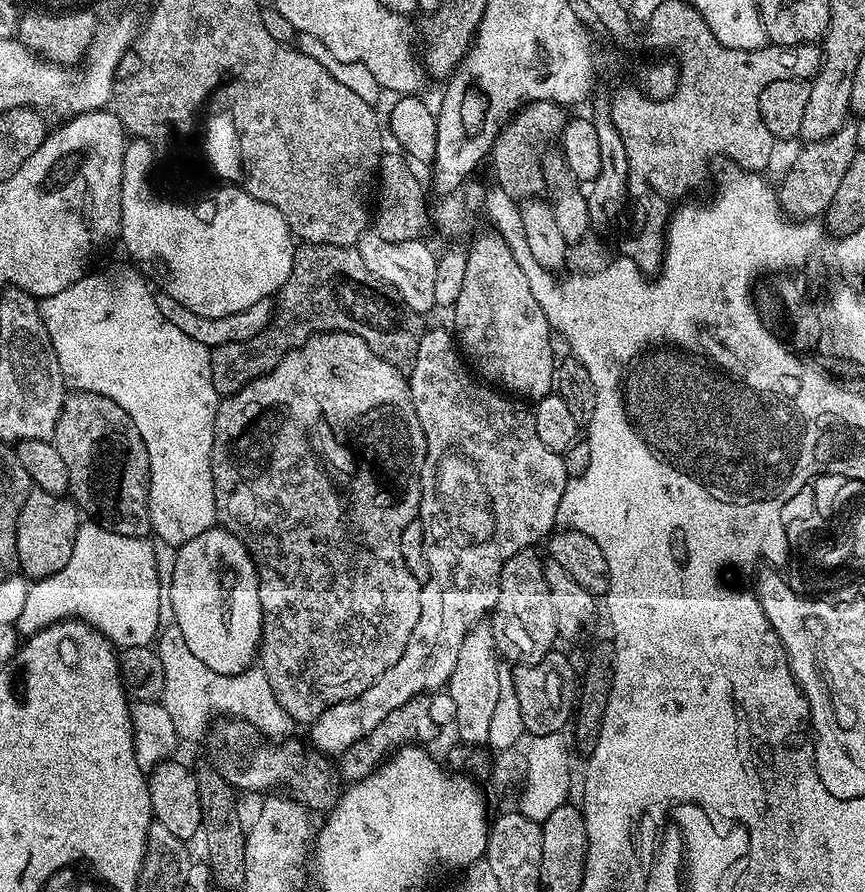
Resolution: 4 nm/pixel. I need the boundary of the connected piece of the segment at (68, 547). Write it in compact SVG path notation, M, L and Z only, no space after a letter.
M33 487L16 523L16 562L19 571L33 582L50 578L62 570L74 551L75 535L81 523L82 513L71 499L46 494L46 490Z

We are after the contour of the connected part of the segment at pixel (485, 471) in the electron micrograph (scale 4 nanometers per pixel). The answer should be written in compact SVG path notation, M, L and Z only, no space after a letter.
M432 327L425 331L424 336L418 342L418 354L412 359L412 367L408 376L414 410L418 414L418 422L422 426L422 434L426 438L424 461L420 467L420 510L418 513L418 519L424 531L424 549L428 563L428 579L423 581L420 589L422 614L418 618L418 626L414 626L414 634L410 634L410 642L406 642L406 650L402 654L402 658L398 658L398 662L394 662L394 666L390 666L390 670L386 670L386 674L382 674L382 678L378 678L370 687L362 690L362 694L358 694L352 700L330 706L318 719L312 721L310 731L312 731L313 745L311 744L311 747L320 754L328 754L324 752L339 754L346 751L351 744L358 742L366 734L370 734L370 730L374 730L374 726L378 726L378 722L382 722L382 718L386 718L386 714L398 710L398 706L417 699L421 694L428 694L424 692L432 692L435 688L443 689L448 683L450 674L454 674L454 666L458 663L458 650L462 650L462 640L466 638L471 628L476 627L491 613L498 602L498 586L500 585L502 566L511 556L518 554L518 550L539 545L539 540L541 539L541 543L553 531L554 525L557 523L558 502L562 502L562 494L570 479L570 474L564 465L563 455L550 450L550 446L545 446L542 438L538 438L536 418L529 409L527 412L526 409L519 408L514 401L507 400L507 398L512 398L505 395L503 391L477 379L473 369L466 363L453 333L449 329L448 332L444 328Z

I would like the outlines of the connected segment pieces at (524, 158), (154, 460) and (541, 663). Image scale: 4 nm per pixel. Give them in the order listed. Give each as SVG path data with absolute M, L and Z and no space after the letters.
M534 100L524 105L523 109L516 113L515 116L512 117L511 120L508 121L507 124L504 125L502 131L498 133L496 136L496 141L494 142L492 146L492 150L490 153L490 165L492 164L492 168L494 171L496 171L496 180L495 183L501 188L502 190L506 190L506 194L508 195L509 201L512 202L524 202L527 201L529 198L536 198L541 195L540 191L545 191L546 185L544 183L544 170L543 167L538 163L538 156L536 160L536 139L539 138L539 136L552 136L552 138L559 137L560 132L562 129L564 129L565 122L570 118L569 113L567 112L565 105L562 104L556 104L552 100Z
M135 267L92 275L85 274L74 286L43 297L38 304L40 317L50 334L50 342L54 342L65 381L75 391L102 394L110 402L118 402L130 414L138 434L142 434L142 442L146 442L150 458L148 505L152 532L156 538L179 546L190 542L190 538L198 538L198 534L217 523L212 447L218 397L214 382L210 382L212 354L202 342L194 342L194 338L182 334L182 330L162 318L149 281Z
M559 650L545 654L533 664L518 664L512 668L514 694L518 694L518 710L522 710L524 731L529 737L564 732L574 716L578 699L578 672Z

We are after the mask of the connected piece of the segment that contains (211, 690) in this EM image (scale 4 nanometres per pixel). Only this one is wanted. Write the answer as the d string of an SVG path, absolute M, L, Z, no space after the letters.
M175 626L165 627L159 633L154 647L158 658L162 658L162 703L166 714L170 714L170 722L174 722L174 730L181 741L198 739L207 730L215 712L229 712L232 715L229 717L247 722L261 737L272 742L280 742L293 735L294 721L286 714L286 710L282 710L263 668L253 666L233 676L218 674L202 666L202 662L198 662L198 658L190 654L190 646L186 646L182 630Z

